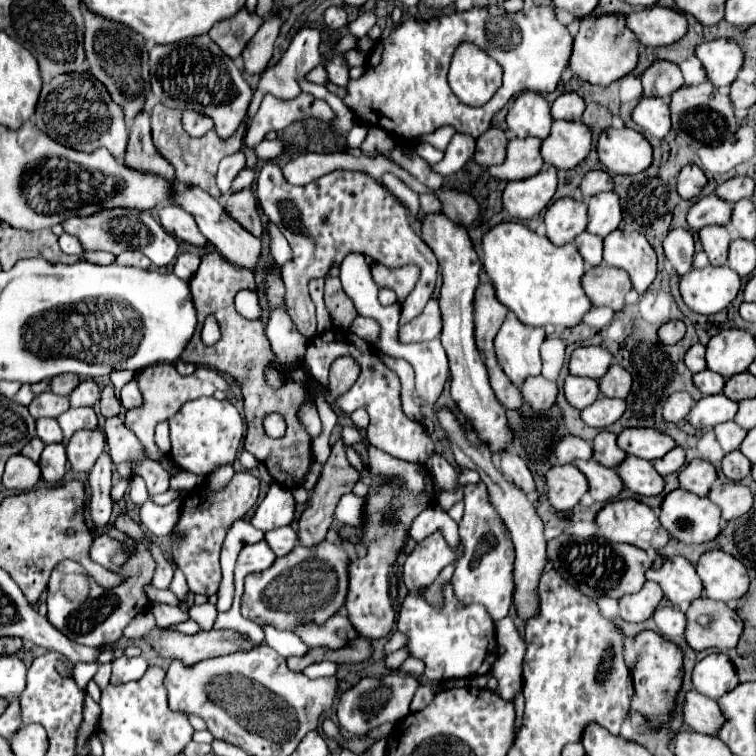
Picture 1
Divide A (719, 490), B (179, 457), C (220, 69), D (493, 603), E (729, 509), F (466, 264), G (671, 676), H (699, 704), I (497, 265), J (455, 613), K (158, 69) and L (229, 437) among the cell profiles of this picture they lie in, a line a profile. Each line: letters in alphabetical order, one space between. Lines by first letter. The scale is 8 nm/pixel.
A E
B L
C K
D
F
G
H
I
J

